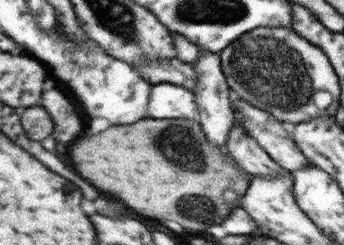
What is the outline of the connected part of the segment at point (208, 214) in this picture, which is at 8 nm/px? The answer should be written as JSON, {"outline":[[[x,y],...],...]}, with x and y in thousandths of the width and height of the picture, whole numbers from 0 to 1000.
{"outline":[[[424,478],[413,502],[384,510],[326,510],[285,551],[233,559],[198,608],[203,665],[215,698],[262,755],[326,788],[343,804],[366,845],[390,853],[407,878],[541,910],[541,927],[576,927],[576,910],[605,918],[642,918],[657,869],[692,841],[692,796],[709,796],[724,763],[724,735],[692,682],[680,682],[674,653],[634,600],[622,600],[596,563],[576,490],[558,486],[442,486]]]}

